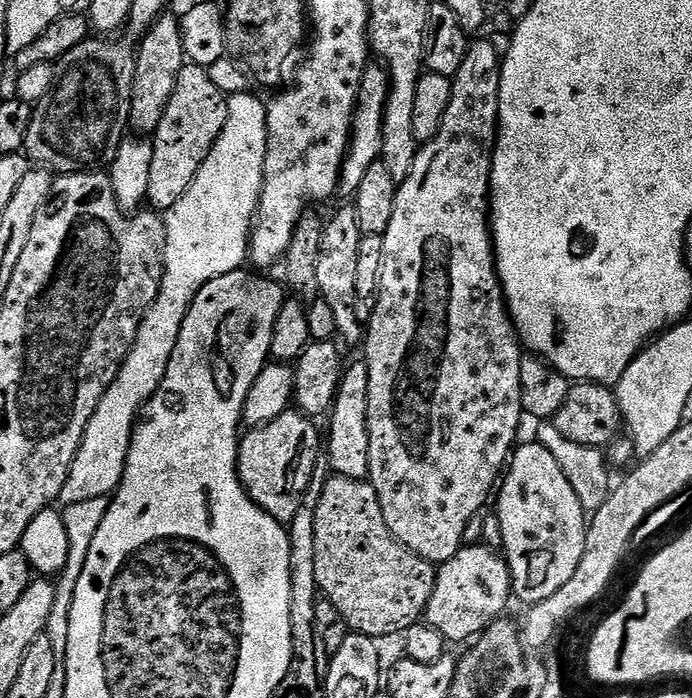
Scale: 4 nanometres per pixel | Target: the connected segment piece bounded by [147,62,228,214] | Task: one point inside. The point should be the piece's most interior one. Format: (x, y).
(198, 110)

